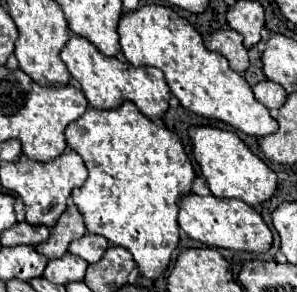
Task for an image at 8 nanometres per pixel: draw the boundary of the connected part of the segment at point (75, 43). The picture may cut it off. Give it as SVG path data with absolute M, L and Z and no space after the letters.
M72 36L60 56L72 78L80 82L80 88L90 106L100 110L112 110L128 100L150 120L160 120L166 114L172 94L162 70L150 66L132 66L128 62L120 62L118 58L108 58L98 52L98 48L94 48L88 40L82 40L82 36Z

